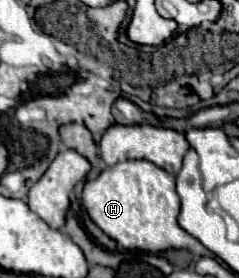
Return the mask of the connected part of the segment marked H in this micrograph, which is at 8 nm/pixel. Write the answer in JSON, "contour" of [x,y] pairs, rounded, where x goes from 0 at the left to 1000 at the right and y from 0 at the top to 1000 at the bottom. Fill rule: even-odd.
{"contour":[[[523,576],[439,604],[397,647],[356,655],[339,727],[381,791],[523,899],[665,914],[699,892],[774,892],[816,921],[891,921],[891,906],[741,806],[749,705],[732,633],[615,576]]]}

